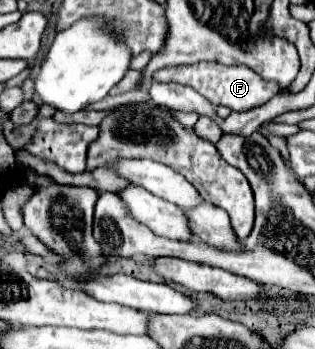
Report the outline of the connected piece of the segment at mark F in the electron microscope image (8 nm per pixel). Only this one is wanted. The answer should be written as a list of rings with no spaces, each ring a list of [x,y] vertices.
[[[197,62],[191,66],[171,66],[161,68],[153,74],[155,82],[179,82],[183,86],[191,86],[201,96],[205,96],[213,106],[227,106],[233,112],[245,112],[257,106],[263,106],[269,102],[275,94],[281,92],[281,86],[277,82],[263,80],[259,74],[255,74],[247,66],[225,66],[215,62]]]

